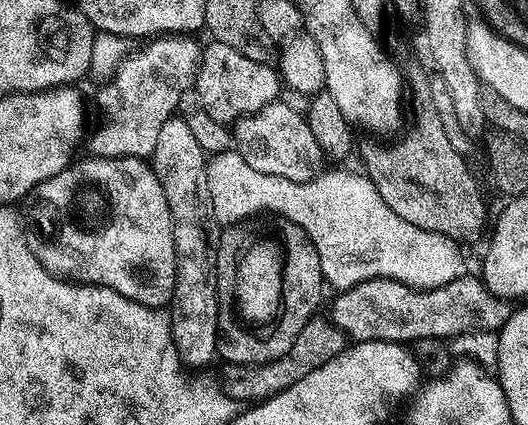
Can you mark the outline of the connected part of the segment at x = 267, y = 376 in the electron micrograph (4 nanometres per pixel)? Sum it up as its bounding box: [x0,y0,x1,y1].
[223,318,347,406]

